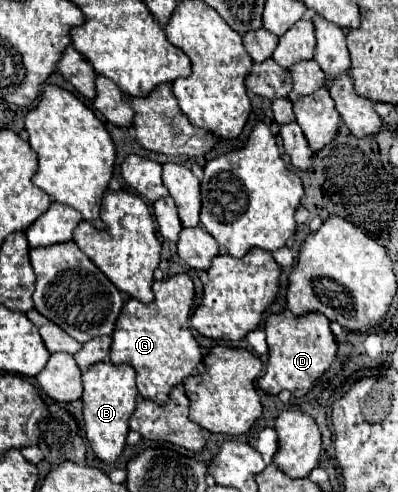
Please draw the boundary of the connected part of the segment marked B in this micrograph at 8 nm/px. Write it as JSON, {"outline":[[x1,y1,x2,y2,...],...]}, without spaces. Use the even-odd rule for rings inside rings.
{"outline":[[111,362,93,364,89,370,83,372,83,388,85,388,83,392,85,436,95,456,105,464,113,464,125,448,125,440,129,432,129,418,137,402,135,370,129,364,121,364,121,366,115,366]]}

